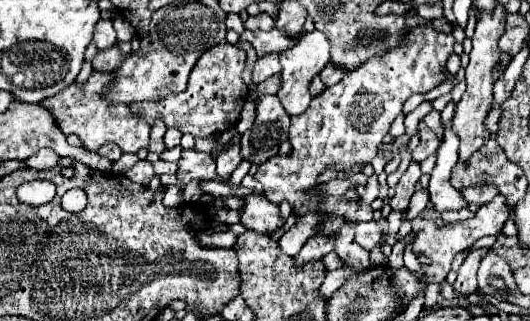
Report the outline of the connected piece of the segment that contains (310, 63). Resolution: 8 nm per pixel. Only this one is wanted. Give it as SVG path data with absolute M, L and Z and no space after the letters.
M311 31L311 33L307 33L305 37L301 37L301 41L299 41L295 47L291 47L291 49L279 53L281 65L283 65L283 77L281 77L283 83L281 83L281 91L277 93L277 97L279 97L281 105L285 107L285 111L287 111L291 117L293 117L293 115L301 115L301 113L307 109L307 105L309 105L309 101L311 101L309 81L323 71L325 63L329 61L329 49L331 49L331 45L329 45L329 39L325 37L325 33L321 33L321 31Z

